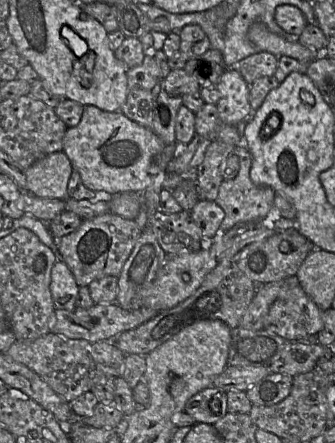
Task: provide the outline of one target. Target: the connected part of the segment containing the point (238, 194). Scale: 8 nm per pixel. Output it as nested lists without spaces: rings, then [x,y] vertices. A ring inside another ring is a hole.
[[[246,145],[235,148],[240,161],[239,172],[233,179],[223,179],[215,202],[224,210],[225,217],[219,227],[219,233],[225,233],[239,223],[262,225],[263,220],[272,210],[274,205],[275,191],[268,186],[258,186],[250,178],[252,156]]]

